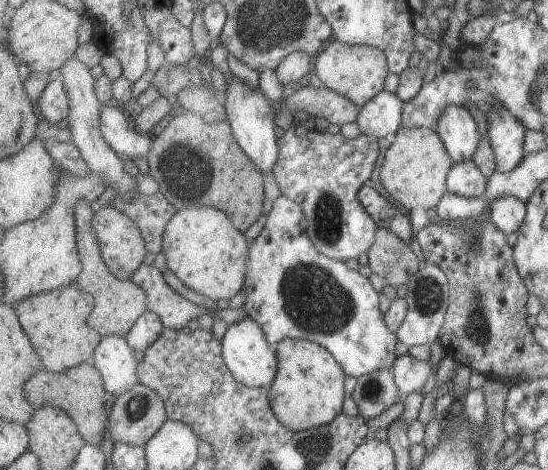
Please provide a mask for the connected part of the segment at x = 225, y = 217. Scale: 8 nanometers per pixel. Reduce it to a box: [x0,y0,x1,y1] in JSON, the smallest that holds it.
[164,206,250,301]

